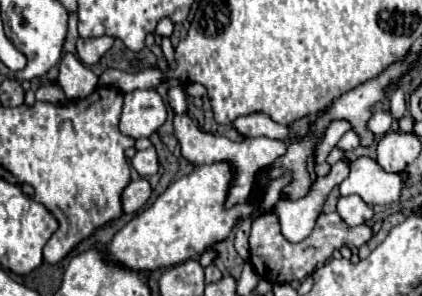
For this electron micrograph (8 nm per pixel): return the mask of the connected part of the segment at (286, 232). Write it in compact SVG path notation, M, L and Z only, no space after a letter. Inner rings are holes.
M340 161L332 167L328 177L322 177L312 185L312 191L306 197L298 199L298 201L280 199L274 205L274 213L278 215L282 235L290 243L298 243L312 233L316 219L322 213L328 193L348 177L348 171L350 171L348 165Z

